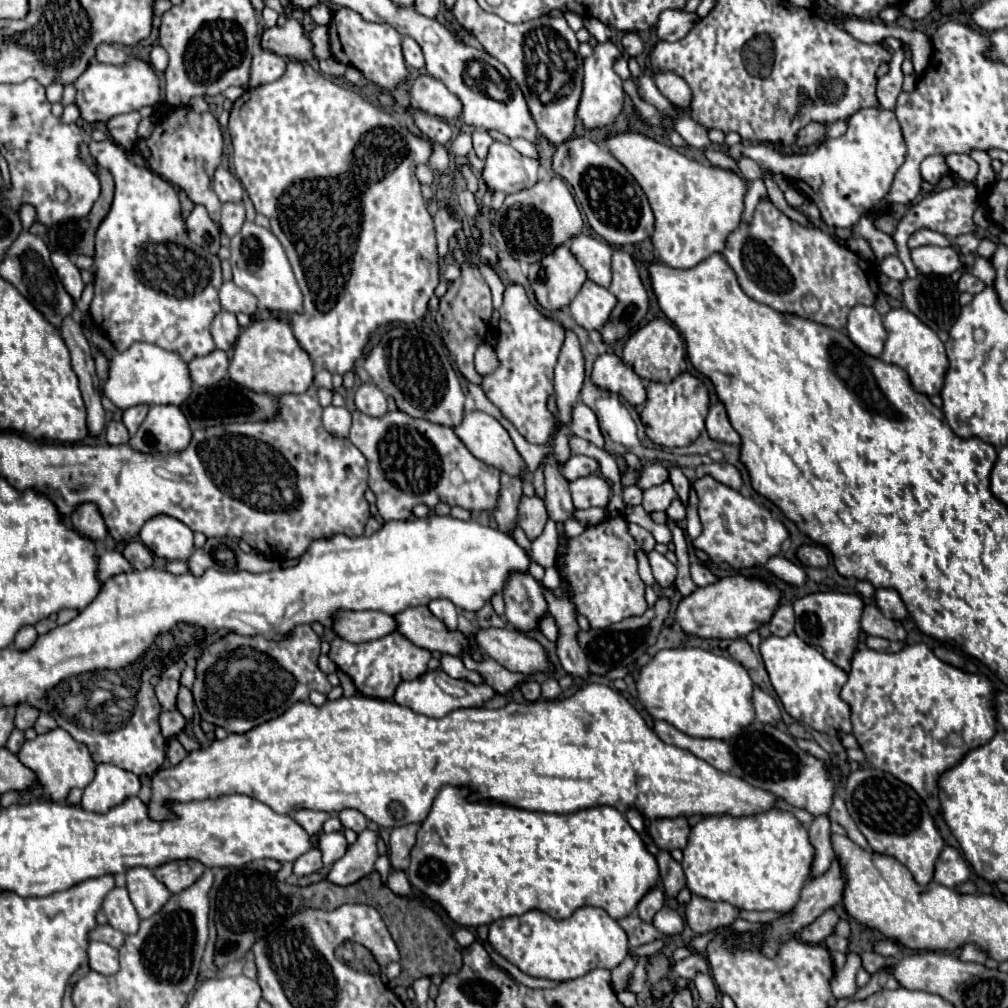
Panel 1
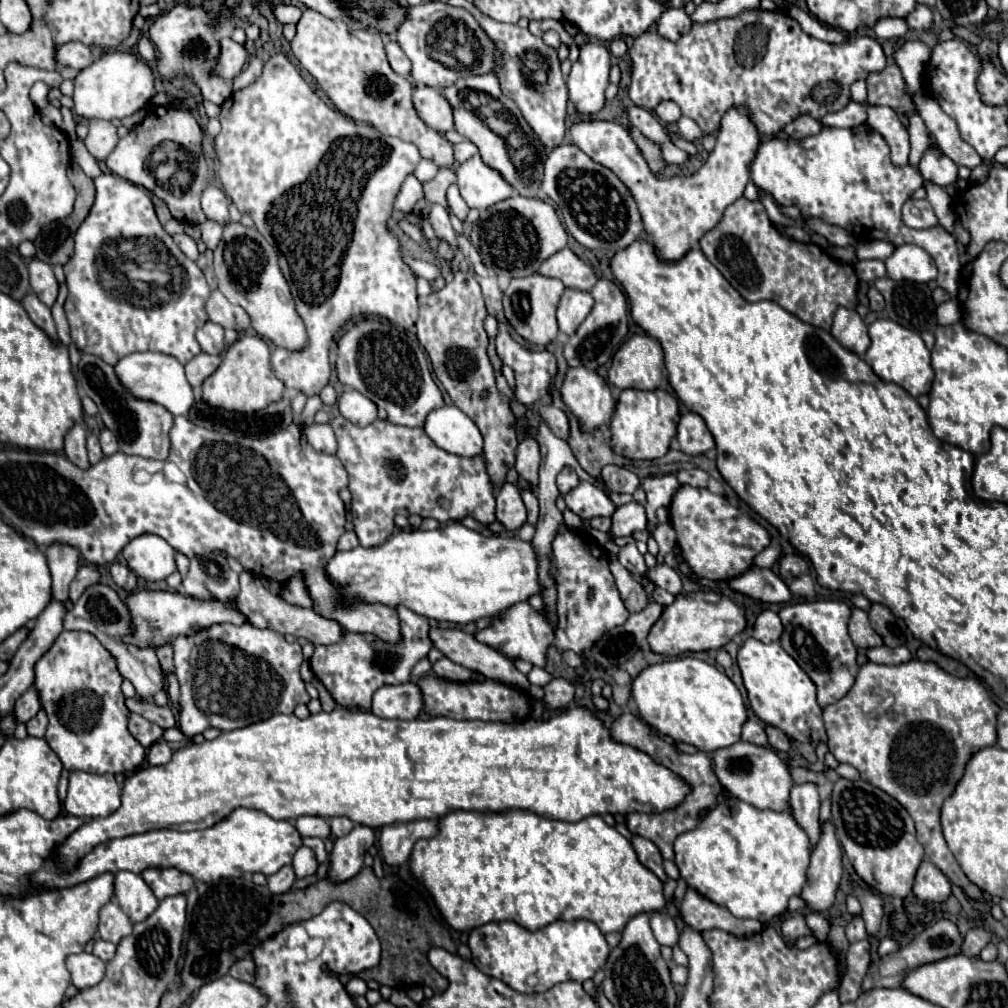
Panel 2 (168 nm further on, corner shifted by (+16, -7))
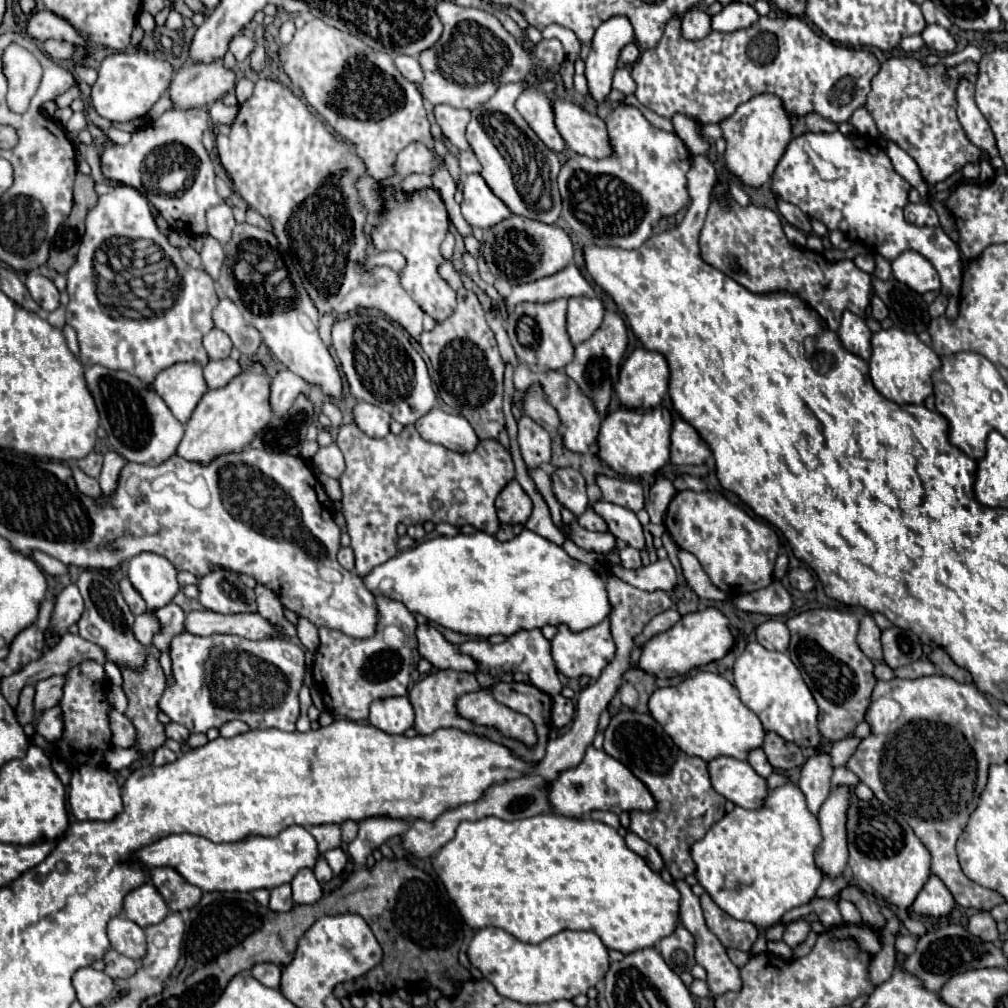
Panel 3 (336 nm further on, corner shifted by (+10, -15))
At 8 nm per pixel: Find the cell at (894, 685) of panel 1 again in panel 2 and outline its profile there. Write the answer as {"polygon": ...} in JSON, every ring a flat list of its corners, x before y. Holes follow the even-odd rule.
{"polygon":[[917,658,894,667,868,661,860,667,846,699,824,709,828,747,836,761,856,767,864,781,892,795,912,815,918,841,924,847,924,859,962,887,972,901,982,901,984,893,968,881,950,853,940,827,940,809,962,779,972,751,976,753,978,749,996,745,998,711,1000,707,990,699,978,679,954,677,936,663,924,663],[874,687,896,697,894,707,880,719,868,719,862,713,860,699,870,697,870,689]]}

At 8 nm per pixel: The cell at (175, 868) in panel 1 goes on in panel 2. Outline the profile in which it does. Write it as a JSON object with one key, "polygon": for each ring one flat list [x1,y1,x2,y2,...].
{"polygon":[[146,869,142,873,142,879,152,887,156,899,164,899,170,895,188,893,194,885,194,879,188,873,182,873,178,869]]}

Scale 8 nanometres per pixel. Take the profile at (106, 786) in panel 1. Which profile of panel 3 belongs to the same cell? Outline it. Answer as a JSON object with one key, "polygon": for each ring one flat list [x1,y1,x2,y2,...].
{"polygon":[[82,765,76,769,68,803,78,821,110,821,122,813,120,787,104,767]]}

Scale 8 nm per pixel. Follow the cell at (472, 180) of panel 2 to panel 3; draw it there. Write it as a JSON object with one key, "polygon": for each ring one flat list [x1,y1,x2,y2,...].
{"polygon":[[480,173,466,175,464,179,464,201,462,201,462,215,472,227,482,227,488,229,502,219,510,217,512,211,498,199,488,183,482,179]]}

